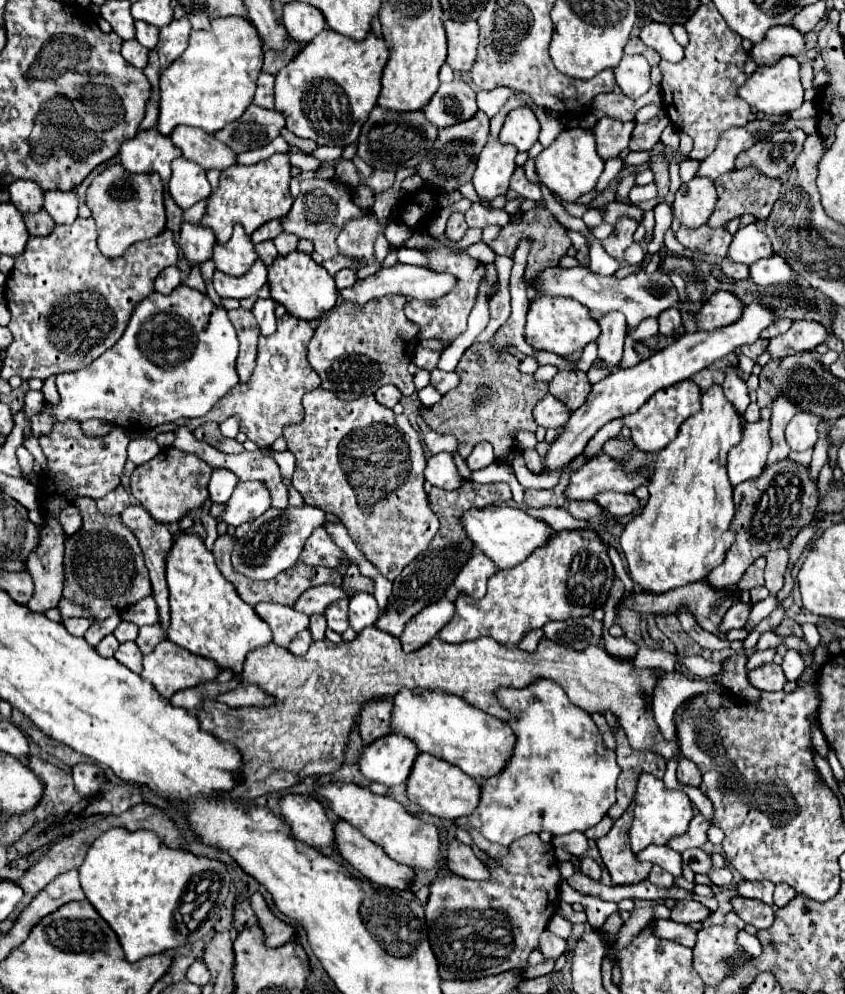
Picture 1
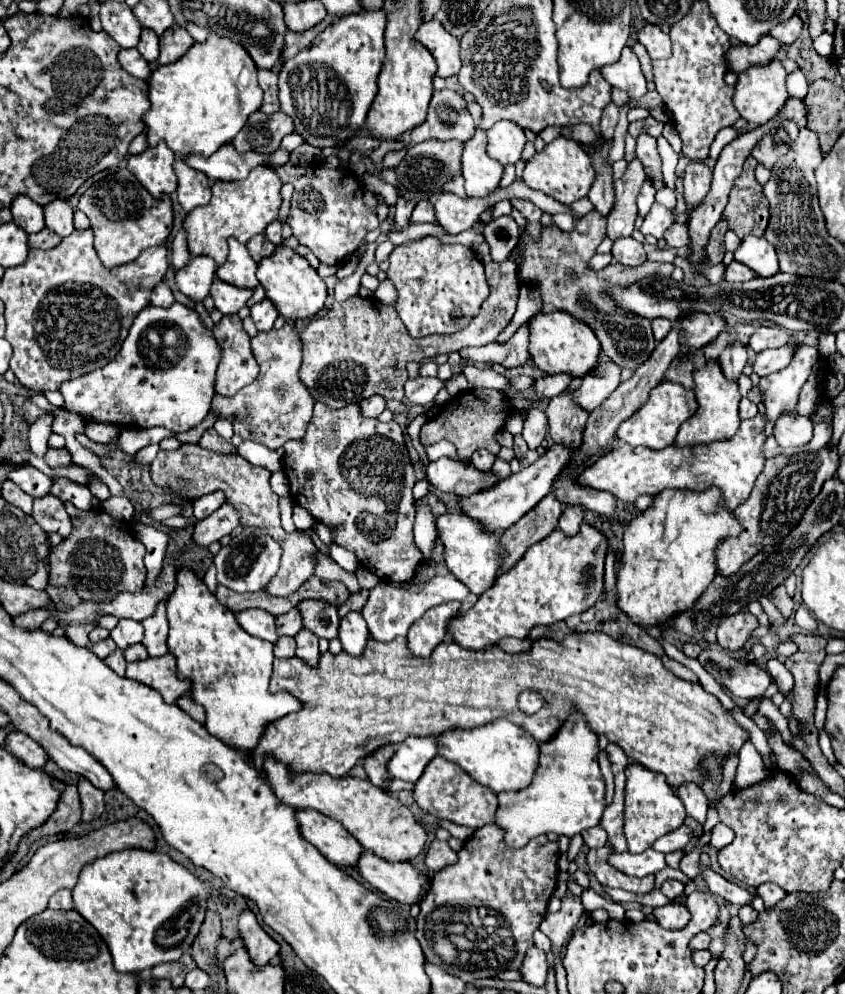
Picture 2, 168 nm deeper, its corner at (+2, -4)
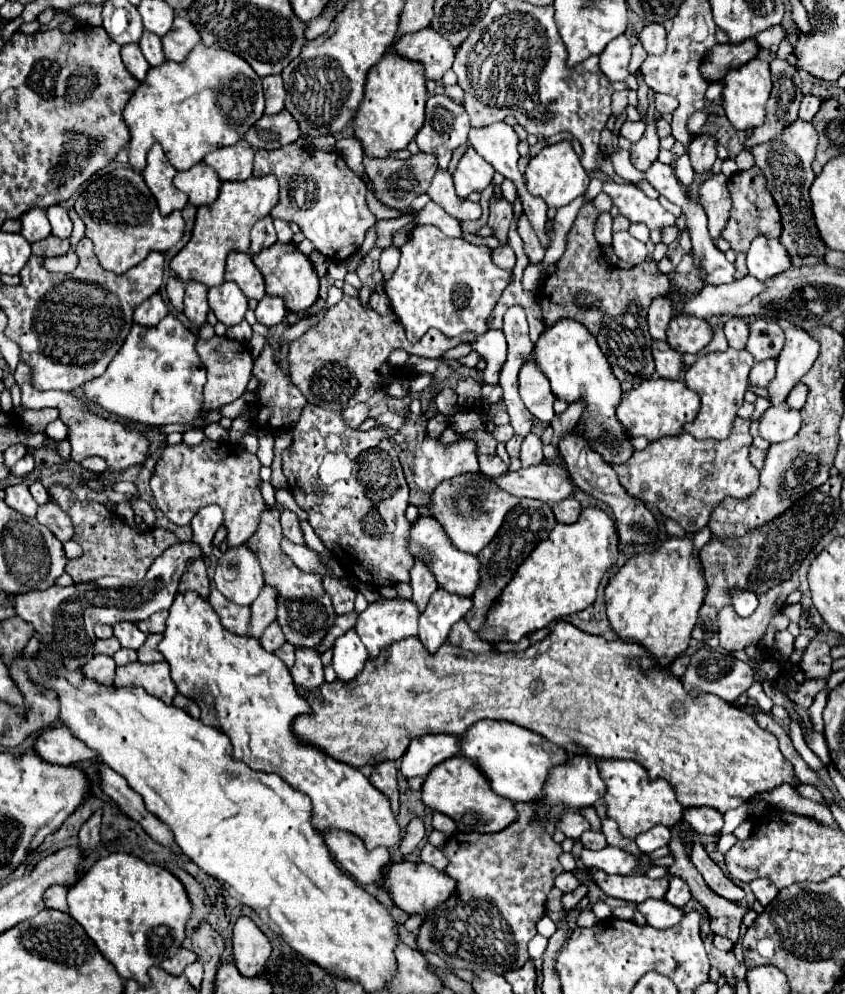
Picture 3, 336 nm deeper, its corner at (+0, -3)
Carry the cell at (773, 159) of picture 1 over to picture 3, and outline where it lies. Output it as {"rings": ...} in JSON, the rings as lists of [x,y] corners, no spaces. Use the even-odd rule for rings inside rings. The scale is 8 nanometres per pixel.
{"rings":[[[774,59],[770,63],[772,69],[772,95],[766,107],[766,121],[762,127],[756,127],[752,135],[746,139],[744,149],[752,151],[758,143],[774,141],[782,135],[782,131],[798,119],[798,105],[802,99],[802,81],[794,65],[782,59]]]}

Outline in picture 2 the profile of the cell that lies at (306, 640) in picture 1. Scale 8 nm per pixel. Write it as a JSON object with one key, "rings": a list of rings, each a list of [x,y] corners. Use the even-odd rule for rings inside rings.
{"rings":[[[284,636],[278,640],[278,644],[274,644],[274,656],[276,658],[292,658],[294,652],[296,652],[294,638],[290,638],[290,636]]]}

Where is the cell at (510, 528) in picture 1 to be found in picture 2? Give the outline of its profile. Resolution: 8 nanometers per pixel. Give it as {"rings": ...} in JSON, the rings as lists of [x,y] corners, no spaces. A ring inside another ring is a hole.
{"rings":[[[442,514],[436,518],[438,540],[444,544],[444,564],[448,572],[462,580],[472,594],[482,594],[496,580],[496,570],[502,566],[502,548],[494,532],[482,530],[482,526],[470,520],[466,514]]]}

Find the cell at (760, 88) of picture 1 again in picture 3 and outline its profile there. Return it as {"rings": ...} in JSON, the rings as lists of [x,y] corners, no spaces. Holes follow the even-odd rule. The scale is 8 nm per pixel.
{"rings":[[[752,59],[746,65],[732,69],[724,77],[724,93],[722,93],[722,105],[726,111],[726,117],[736,129],[754,129],[764,123],[764,109],[768,103],[772,91],[772,77],[770,77],[770,65],[760,59]]]}

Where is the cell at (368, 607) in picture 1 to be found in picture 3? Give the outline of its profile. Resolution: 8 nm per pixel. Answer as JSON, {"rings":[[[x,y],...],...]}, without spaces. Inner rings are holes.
{"rings":[[[350,629],[342,637],[338,637],[334,641],[332,651],[334,651],[332,663],[336,677],[342,681],[352,681],[358,675],[358,671],[362,671],[364,661],[368,659],[368,651],[360,641],[356,629]]]}

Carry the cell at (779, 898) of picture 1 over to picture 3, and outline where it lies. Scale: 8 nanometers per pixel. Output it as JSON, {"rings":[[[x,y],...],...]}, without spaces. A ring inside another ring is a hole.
{"rings":[[[756,879],[750,883],[750,889],[754,891],[756,899],[762,903],[762,905],[768,905],[776,895],[778,895],[778,889],[768,881],[768,879]]]}

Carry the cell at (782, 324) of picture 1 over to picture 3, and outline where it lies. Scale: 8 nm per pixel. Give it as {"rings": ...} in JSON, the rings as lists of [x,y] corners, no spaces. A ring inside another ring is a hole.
{"rings":[[[756,319],[750,325],[750,337],[746,343],[746,351],[756,359],[764,361],[768,357],[778,357],[784,347],[784,331],[778,323]]]}

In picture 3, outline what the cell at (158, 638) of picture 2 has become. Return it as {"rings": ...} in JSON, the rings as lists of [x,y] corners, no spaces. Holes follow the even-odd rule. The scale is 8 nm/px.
{"rings":[[[148,633],[146,643],[138,649],[138,661],[140,663],[154,663],[154,661],[164,661],[164,655],[158,651],[158,643],[162,641],[160,633]]]}

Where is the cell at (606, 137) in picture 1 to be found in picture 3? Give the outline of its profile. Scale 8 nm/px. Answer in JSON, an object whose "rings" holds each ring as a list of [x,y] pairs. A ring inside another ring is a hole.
{"rings":[[[610,211],[600,213],[600,217],[596,221],[594,235],[600,245],[610,245],[610,241],[612,241],[612,215],[610,215]]]}

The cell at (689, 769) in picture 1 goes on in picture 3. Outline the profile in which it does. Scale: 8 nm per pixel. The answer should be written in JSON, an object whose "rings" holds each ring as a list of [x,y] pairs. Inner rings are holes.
{"rings":[[[692,807],[684,811],[684,821],[688,821],[696,833],[704,833],[704,835],[714,835],[724,825],[722,815],[712,807]]]}

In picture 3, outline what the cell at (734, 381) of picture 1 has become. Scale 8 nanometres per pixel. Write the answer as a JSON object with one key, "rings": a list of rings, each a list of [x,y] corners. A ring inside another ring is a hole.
{"rings":[[[730,319],[726,325],[724,325],[724,333],[726,333],[726,339],[730,343],[732,349],[744,349],[746,345],[746,339],[748,339],[748,325],[744,323],[744,319]]]}

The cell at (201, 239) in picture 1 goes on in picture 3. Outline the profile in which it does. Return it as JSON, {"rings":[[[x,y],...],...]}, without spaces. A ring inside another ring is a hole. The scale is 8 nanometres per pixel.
{"rings":[[[188,281],[186,283],[186,297],[184,297],[184,313],[190,321],[194,321],[198,327],[206,323],[208,313],[208,287],[200,281]]]}

